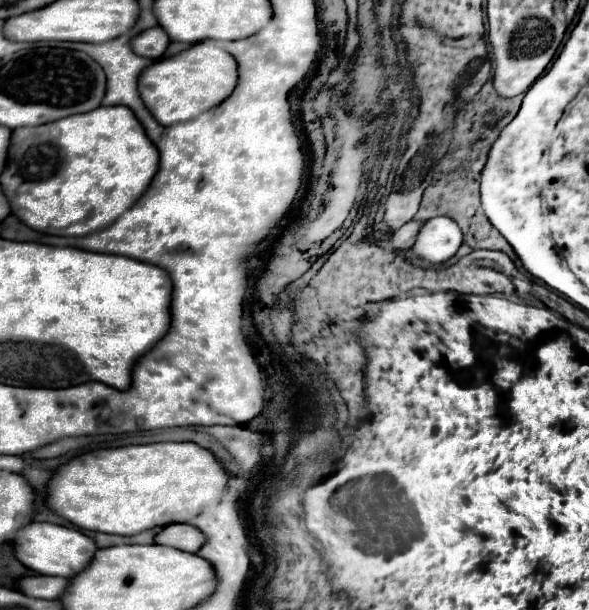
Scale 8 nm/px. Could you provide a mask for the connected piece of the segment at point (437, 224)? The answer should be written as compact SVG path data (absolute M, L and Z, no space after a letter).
M433 217L421 227L413 253L431 265L441 265L457 253L461 243L463 233L453 219Z

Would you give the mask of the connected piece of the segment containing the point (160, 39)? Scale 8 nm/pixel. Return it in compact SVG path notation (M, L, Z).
M151 27L131 39L131 49L145 59L159 59L169 45L169 37L161 27Z

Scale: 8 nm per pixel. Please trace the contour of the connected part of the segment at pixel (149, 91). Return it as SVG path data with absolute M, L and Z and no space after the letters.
M201 41L173 57L159 59L153 65L145 67L139 75L137 89L145 107L161 125L175 125L181 121L189 121L227 99L233 93L235 83L237 67L233 55L213 45L211 41Z

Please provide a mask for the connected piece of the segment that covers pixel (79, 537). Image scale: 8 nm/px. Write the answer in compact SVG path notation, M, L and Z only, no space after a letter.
M33 521L27 527L21 527L21 531L17 531L13 539L13 549L15 549L13 553L15 559L35 573L71 577L89 565L89 559L93 559L97 545L77 529Z

